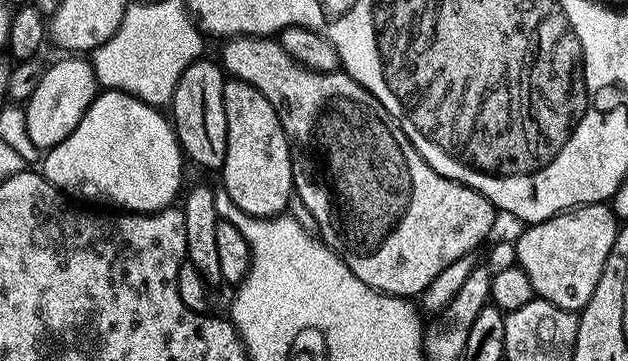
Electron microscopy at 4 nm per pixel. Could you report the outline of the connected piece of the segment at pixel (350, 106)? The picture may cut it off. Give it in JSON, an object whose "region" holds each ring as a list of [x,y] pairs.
{"region":[[[237,36],[226,41],[223,48],[223,60],[221,64],[232,77],[244,80],[251,84],[275,108],[275,113],[279,116],[284,132],[287,133],[287,142],[291,145],[291,183],[294,195],[297,200],[303,203],[303,208],[315,219],[315,224],[319,227],[317,231],[318,239],[322,240],[332,252],[338,254],[343,259],[345,266],[361,282],[365,282],[377,292],[385,292],[388,296],[401,296],[404,298],[415,298],[422,294],[430,283],[451,262],[456,262],[467,252],[474,252],[479,248],[478,244],[491,232],[491,227],[495,224],[497,209],[490,200],[486,200],[481,193],[475,192],[472,188],[467,188],[464,184],[458,184],[456,180],[447,180],[441,174],[437,174],[421,158],[421,154],[409,142],[409,138],[391,119],[391,115],[365,90],[352,76],[347,75],[342,70],[334,72],[314,72],[303,64],[296,64],[295,59],[285,51],[278,39],[265,36]]]}

